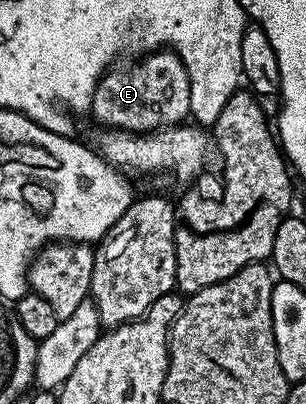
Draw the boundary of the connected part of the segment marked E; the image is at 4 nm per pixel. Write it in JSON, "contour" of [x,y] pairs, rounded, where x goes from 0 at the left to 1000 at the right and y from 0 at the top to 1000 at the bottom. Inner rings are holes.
{"contour":[[[493,126],[458,139],[444,151],[454,153],[422,163],[418,171],[353,168],[297,238],[294,287],[310,287],[327,300],[327,312],[405,319],[425,329],[490,329],[497,319],[539,319],[552,309],[601,307],[624,290],[618,265],[624,208],[598,163],[598,149],[556,126]]]}

